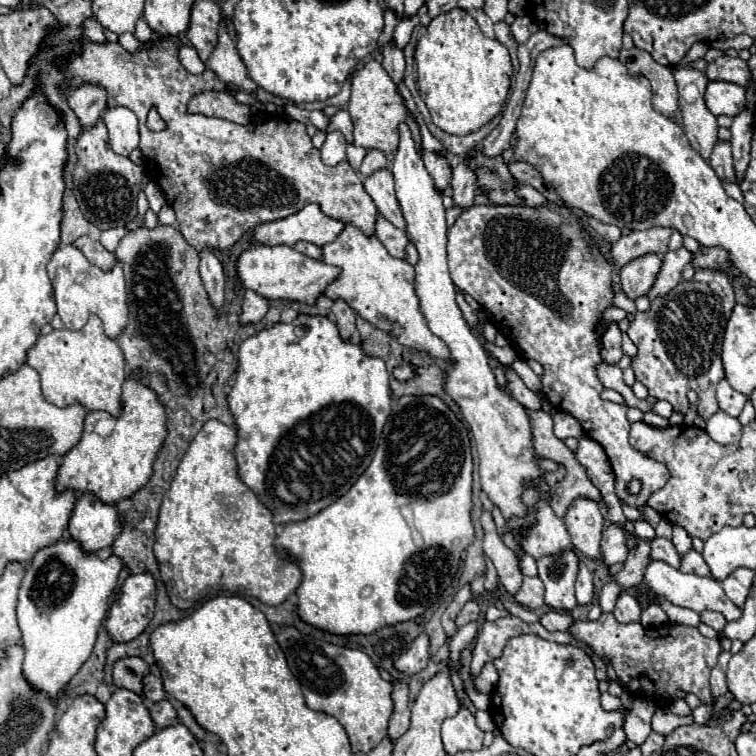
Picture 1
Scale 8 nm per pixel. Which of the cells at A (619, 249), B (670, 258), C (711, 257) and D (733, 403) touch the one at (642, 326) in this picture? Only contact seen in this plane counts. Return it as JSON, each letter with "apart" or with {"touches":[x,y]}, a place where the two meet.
{"A":"apart","B":{"touches":[666,293]},"C":{"touches":[711,268]},"D":{"touches":[715,393]}}

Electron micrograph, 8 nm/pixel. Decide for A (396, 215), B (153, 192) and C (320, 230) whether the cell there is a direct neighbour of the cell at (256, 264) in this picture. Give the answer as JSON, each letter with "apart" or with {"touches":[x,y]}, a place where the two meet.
{"A":"apart","B":"apart","C":{"touches":[273,245]}}

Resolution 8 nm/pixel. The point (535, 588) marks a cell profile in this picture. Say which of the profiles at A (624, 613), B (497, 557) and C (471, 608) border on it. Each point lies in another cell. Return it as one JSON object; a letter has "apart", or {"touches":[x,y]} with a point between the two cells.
{"A":"apart","B":{"touches":[519,587]},"C":"apart"}

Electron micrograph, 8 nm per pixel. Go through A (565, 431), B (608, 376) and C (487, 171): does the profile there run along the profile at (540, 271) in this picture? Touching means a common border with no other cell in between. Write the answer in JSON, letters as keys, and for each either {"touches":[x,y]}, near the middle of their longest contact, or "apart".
{"A":{"touches":[575,418]},"B":{"touches":[599,376]},"C":{"touches":[506,204]}}

